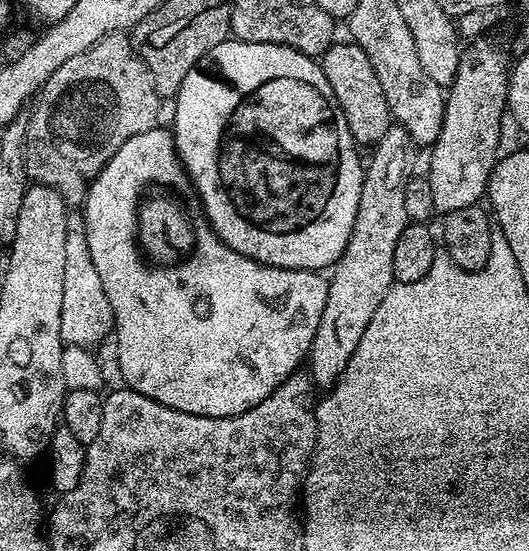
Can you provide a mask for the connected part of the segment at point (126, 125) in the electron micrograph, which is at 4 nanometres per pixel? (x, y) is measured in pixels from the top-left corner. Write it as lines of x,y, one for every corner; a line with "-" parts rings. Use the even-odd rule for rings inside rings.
122,31
108,34
92,47
88,47
88,51
80,51
80,55
68,59
68,63
56,67
54,74
37,94
33,102
34,110
26,121
24,163
27,178
33,184
55,189
64,198
67,206
81,206
90,185
110,162
112,155
116,155
116,151
120,151
120,147
124,147
124,143
128,143
132,135
140,135
159,124
158,102
160,96
153,76
135,53
131,38

